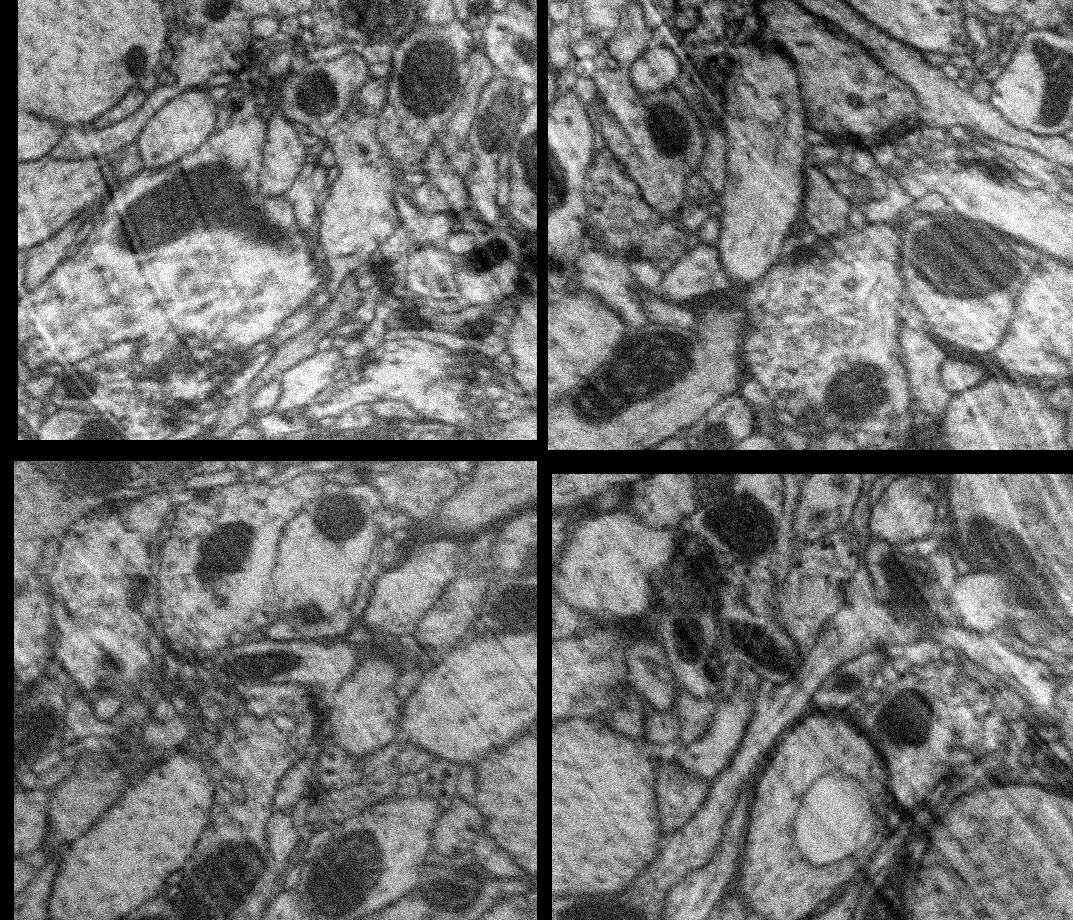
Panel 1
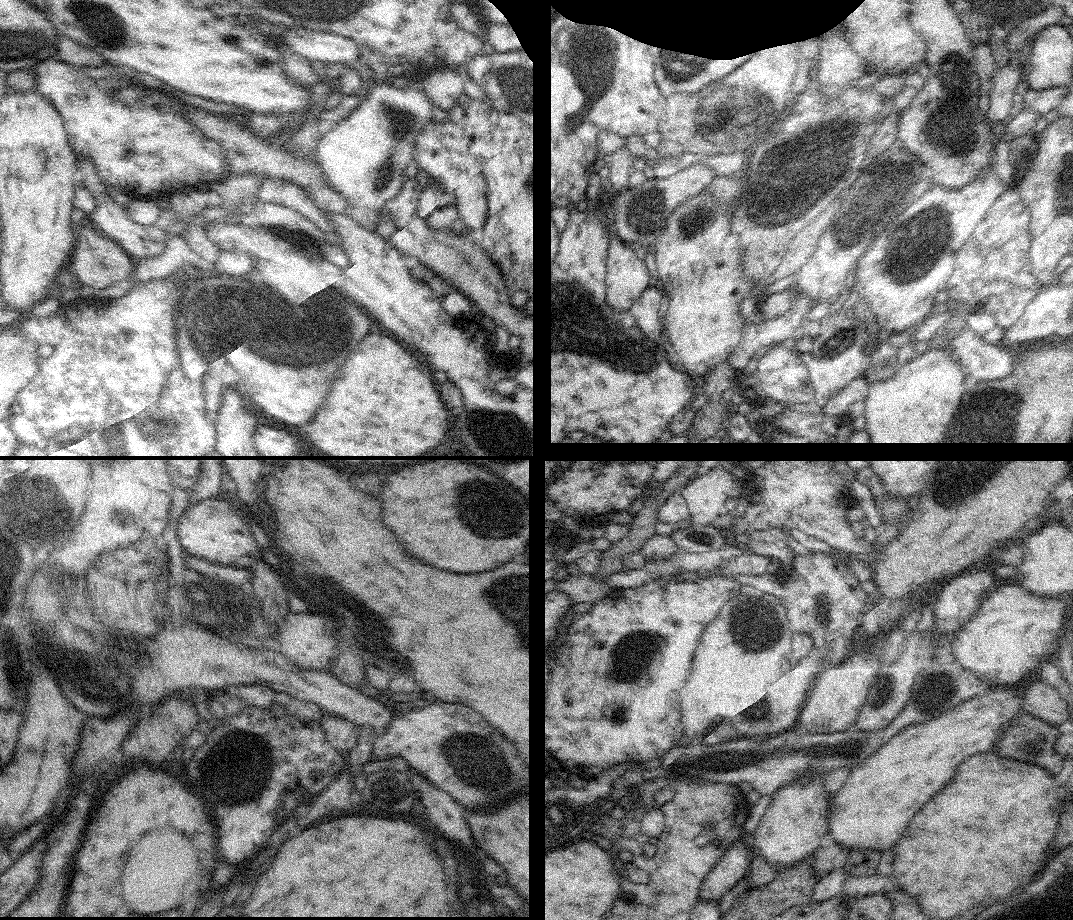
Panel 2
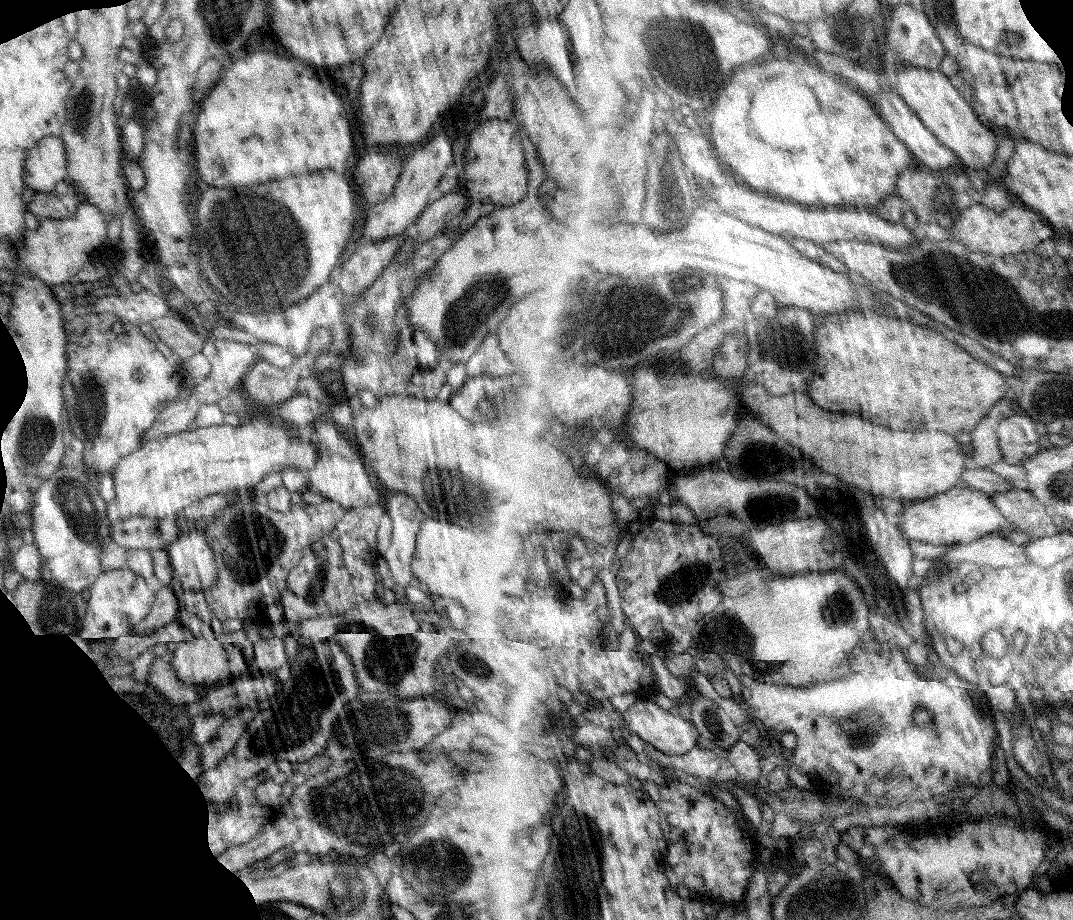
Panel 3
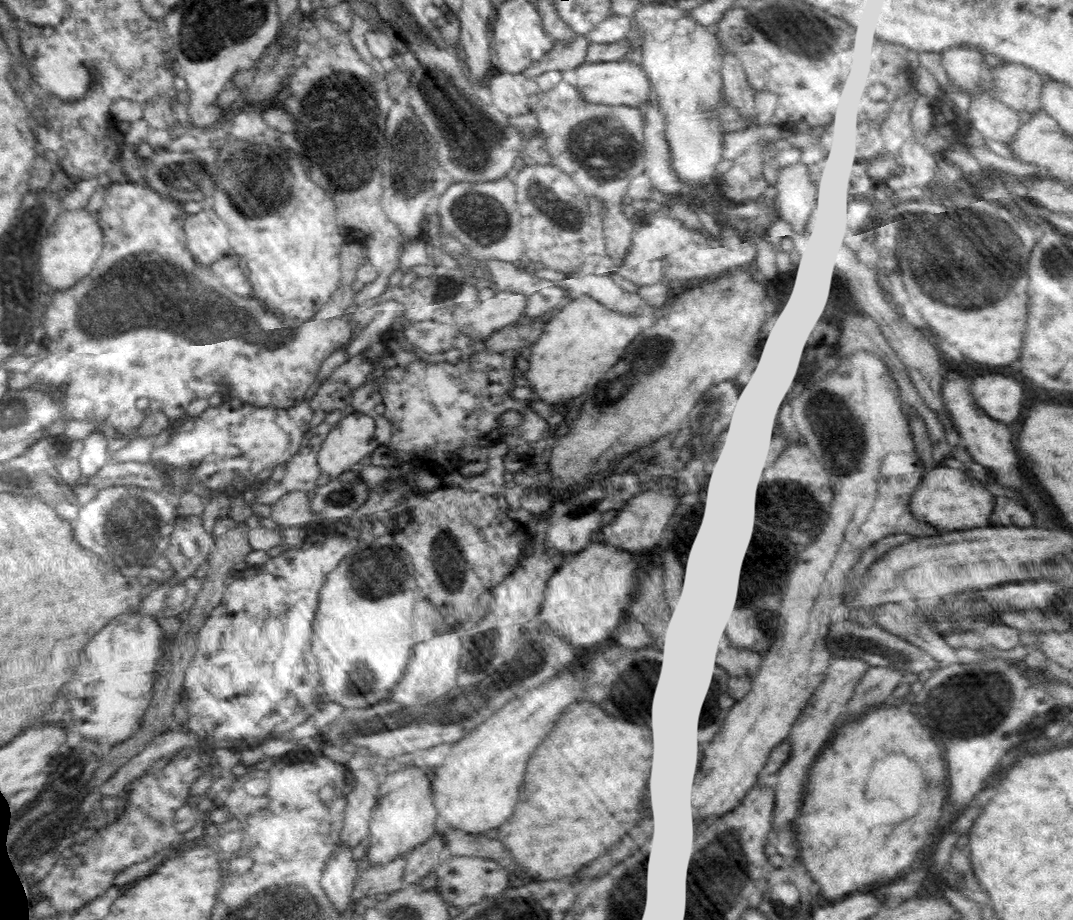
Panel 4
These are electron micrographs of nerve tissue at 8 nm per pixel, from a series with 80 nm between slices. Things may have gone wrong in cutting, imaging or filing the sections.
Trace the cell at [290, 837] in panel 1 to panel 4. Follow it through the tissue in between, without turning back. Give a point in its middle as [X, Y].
[341, 874]

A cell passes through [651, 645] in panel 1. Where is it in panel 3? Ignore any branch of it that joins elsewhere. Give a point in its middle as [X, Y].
[730, 362]

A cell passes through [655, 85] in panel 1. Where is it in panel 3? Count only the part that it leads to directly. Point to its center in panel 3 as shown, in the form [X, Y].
[193, 562]

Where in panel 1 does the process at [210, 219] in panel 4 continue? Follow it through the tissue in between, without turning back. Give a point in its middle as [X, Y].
[282, 162]

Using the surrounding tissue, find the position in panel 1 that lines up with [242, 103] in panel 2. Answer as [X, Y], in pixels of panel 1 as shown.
[940, 53]

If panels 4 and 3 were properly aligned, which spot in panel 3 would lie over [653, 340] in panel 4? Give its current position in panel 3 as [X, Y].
[427, 494]

